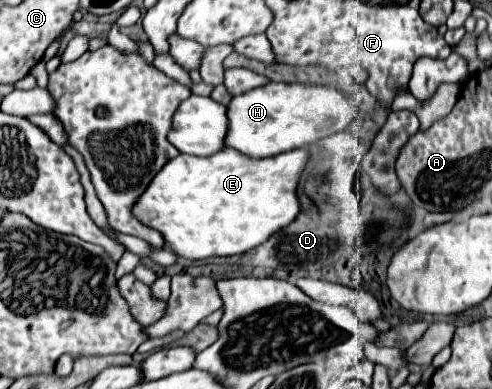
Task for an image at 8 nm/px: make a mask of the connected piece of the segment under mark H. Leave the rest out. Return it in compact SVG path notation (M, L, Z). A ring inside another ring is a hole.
M269 82L261 88L249 90L245 94L233 96L231 102L227 104L227 134L225 134L225 146L249 156L249 158L265 158L265 156L275 156L279 152L295 150L309 146L325 136L331 136L335 132L345 130L359 114L357 104L343 94L337 88L329 86L305 86L305 84L285 84L285 82Z

